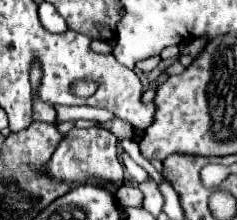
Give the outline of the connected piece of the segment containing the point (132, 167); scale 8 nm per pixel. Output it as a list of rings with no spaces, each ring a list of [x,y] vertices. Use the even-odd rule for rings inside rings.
[[[121,152],[121,162],[123,162],[125,170],[129,172],[129,176],[131,176],[133,180],[143,182],[143,178],[147,178],[147,172],[145,172],[137,162],[133,162],[133,160],[131,160],[131,156],[129,156],[127,152]]]

